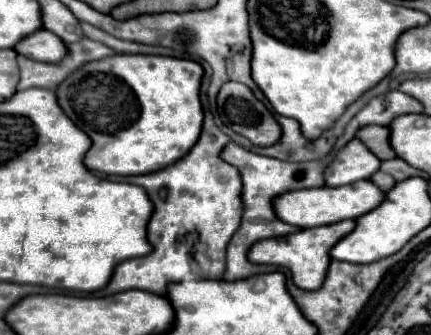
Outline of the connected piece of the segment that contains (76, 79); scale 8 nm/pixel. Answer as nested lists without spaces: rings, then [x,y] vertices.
[[[115,54],[103,60],[93,60],[71,72],[57,88],[57,102],[73,124],[91,138],[91,148],[85,152],[83,164],[89,170],[133,176],[151,174],[167,164],[179,160],[195,144],[201,124],[203,110],[199,102],[203,68],[189,58],[171,56],[143,56],[143,54]]]

